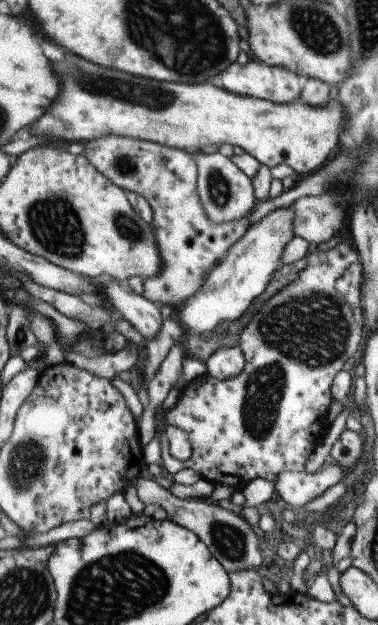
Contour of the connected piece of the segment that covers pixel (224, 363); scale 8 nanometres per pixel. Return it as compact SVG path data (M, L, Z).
M237 346L216 350L203 362L206 375L224 380L238 374L245 362L242 352Z

